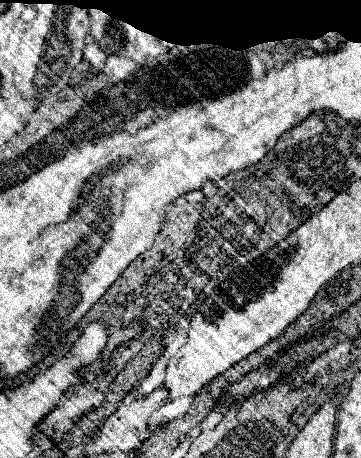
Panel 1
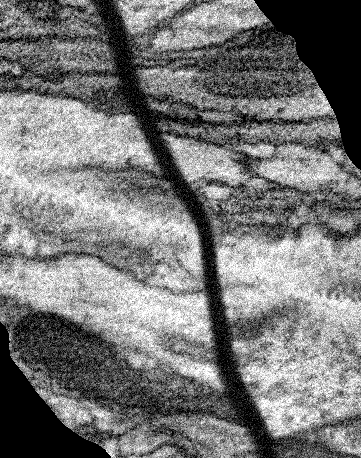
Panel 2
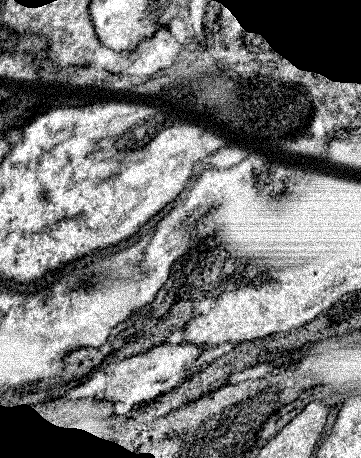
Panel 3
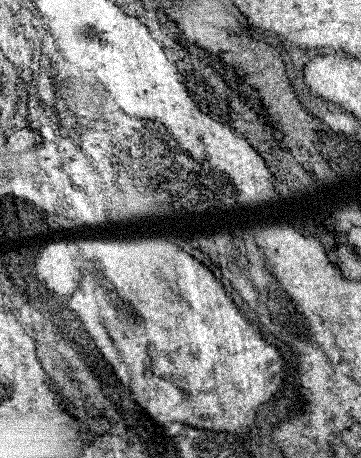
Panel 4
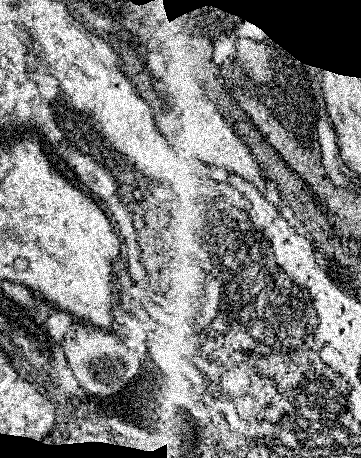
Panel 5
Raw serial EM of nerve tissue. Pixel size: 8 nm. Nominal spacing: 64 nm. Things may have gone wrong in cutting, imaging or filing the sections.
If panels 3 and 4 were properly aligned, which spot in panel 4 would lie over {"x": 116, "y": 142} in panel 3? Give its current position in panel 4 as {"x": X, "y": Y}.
{"x": 144, "y": 329}

